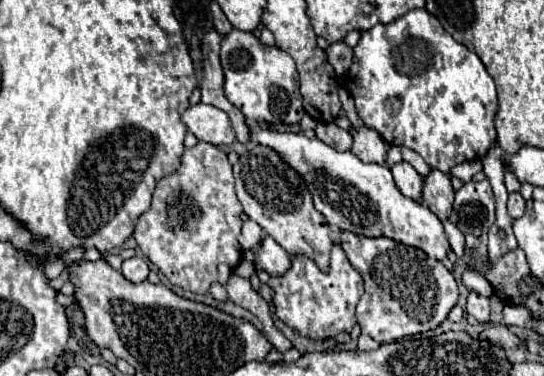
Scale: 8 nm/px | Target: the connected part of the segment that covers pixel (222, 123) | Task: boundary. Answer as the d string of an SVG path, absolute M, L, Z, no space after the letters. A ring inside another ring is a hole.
M191 105L181 119L199 141L207 141L211 145L231 145L235 141L235 131L229 117L213 105Z

